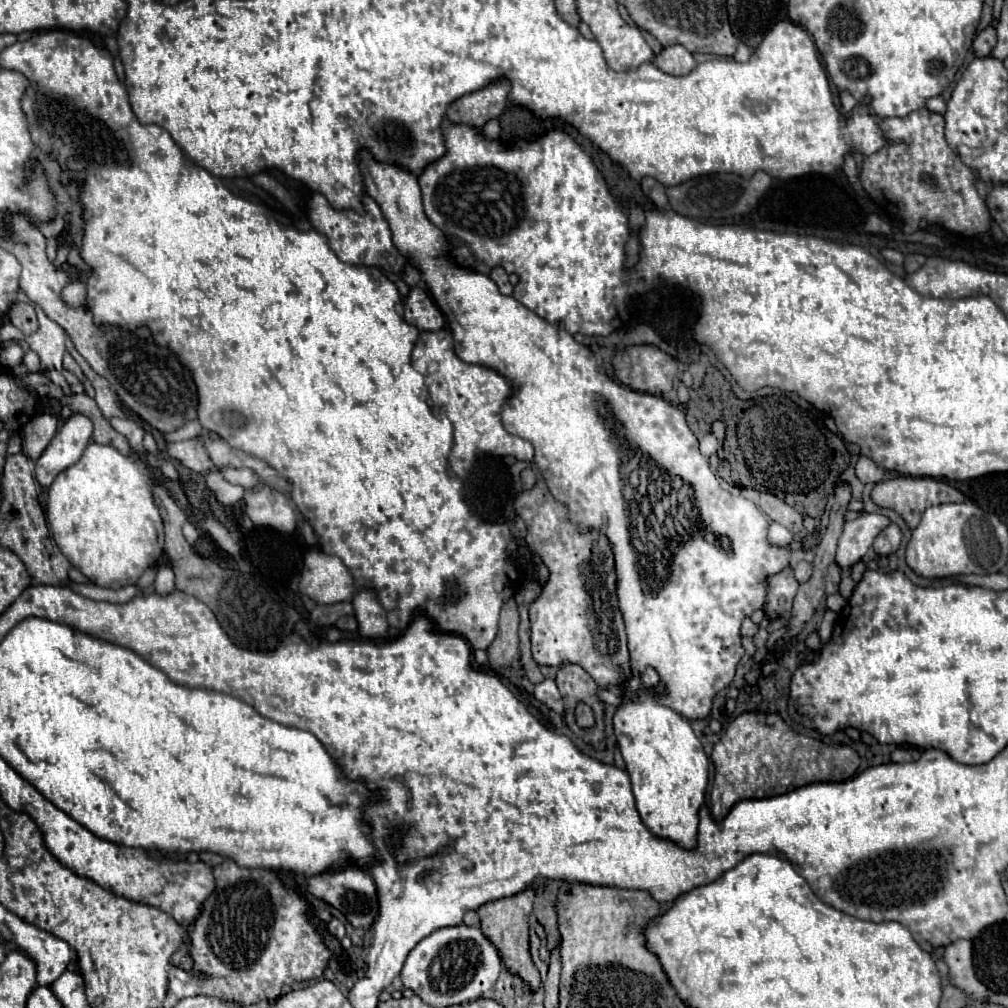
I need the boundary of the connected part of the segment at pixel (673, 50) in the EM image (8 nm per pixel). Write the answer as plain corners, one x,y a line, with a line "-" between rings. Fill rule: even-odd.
670,45
654,57
654,65
668,75
688,75
696,67
696,61
692,53
682,45

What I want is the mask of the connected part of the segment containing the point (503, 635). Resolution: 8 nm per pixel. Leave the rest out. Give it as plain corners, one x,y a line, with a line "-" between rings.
508,599
500,613
500,629
494,643
488,649
490,665
494,671
500,671
504,665
510,665
520,657
518,651
518,607
514,599

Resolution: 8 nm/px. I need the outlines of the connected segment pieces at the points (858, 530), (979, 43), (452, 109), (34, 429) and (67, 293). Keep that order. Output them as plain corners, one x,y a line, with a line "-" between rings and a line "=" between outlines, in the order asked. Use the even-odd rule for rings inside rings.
864,513
862,517
854,521
846,521
842,537
838,541
838,553
836,563
842,569
842,583
840,583
840,595
848,599
856,587
856,583
850,577
850,569
854,563
858,563
866,551
872,547
872,541
876,535
888,525
888,517
884,515
870,515
=
988,27
982,33
978,33
974,43
972,43
972,51
976,57
990,55
994,47
996,47
996,29
994,27
=
498,77
496,81
488,83
486,87
456,99
448,107
446,115
454,123
468,123
468,125
482,129
482,125
488,119
500,117
500,113
506,107
510,89
512,89
512,83
506,77
=
38,415
36,419
32,419
22,433
22,453
28,459
38,459
50,445
56,429
58,421
54,415
=
81,280
69,283
61,292
62,300
71,307
79,307
85,304
87,296
87,284

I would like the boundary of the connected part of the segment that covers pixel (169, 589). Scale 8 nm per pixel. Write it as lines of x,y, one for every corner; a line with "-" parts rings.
158,567
158,575
154,581
154,591
158,595
170,595
176,591
174,585
174,571
170,567

